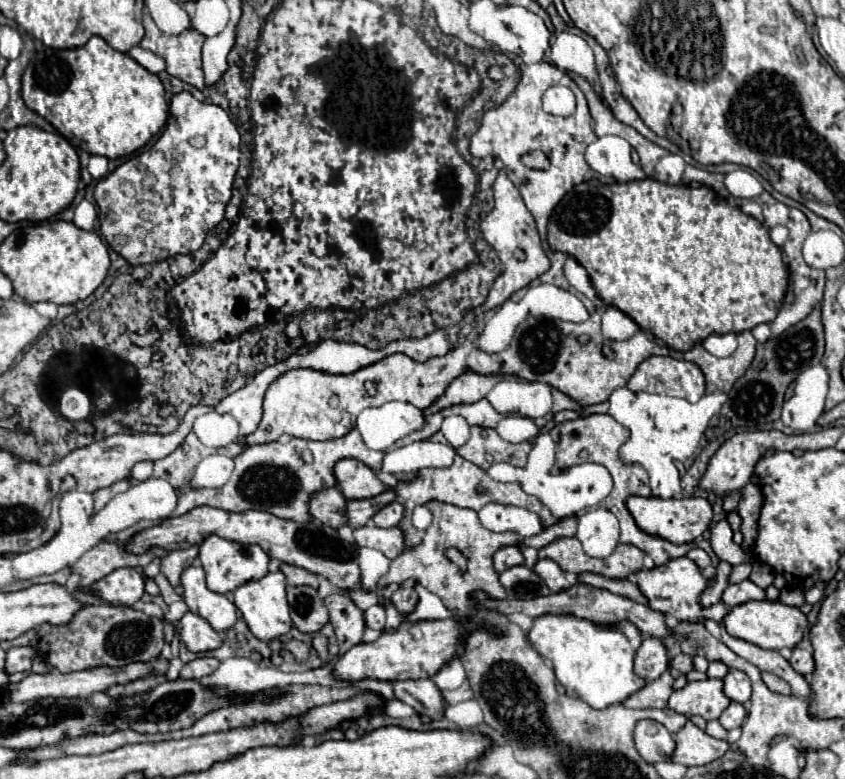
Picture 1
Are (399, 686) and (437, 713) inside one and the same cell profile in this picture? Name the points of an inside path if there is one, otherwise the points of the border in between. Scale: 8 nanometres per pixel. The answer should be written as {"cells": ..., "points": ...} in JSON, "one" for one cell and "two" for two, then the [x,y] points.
{"cells":"one","points":[[409,686],[434,708]]}

